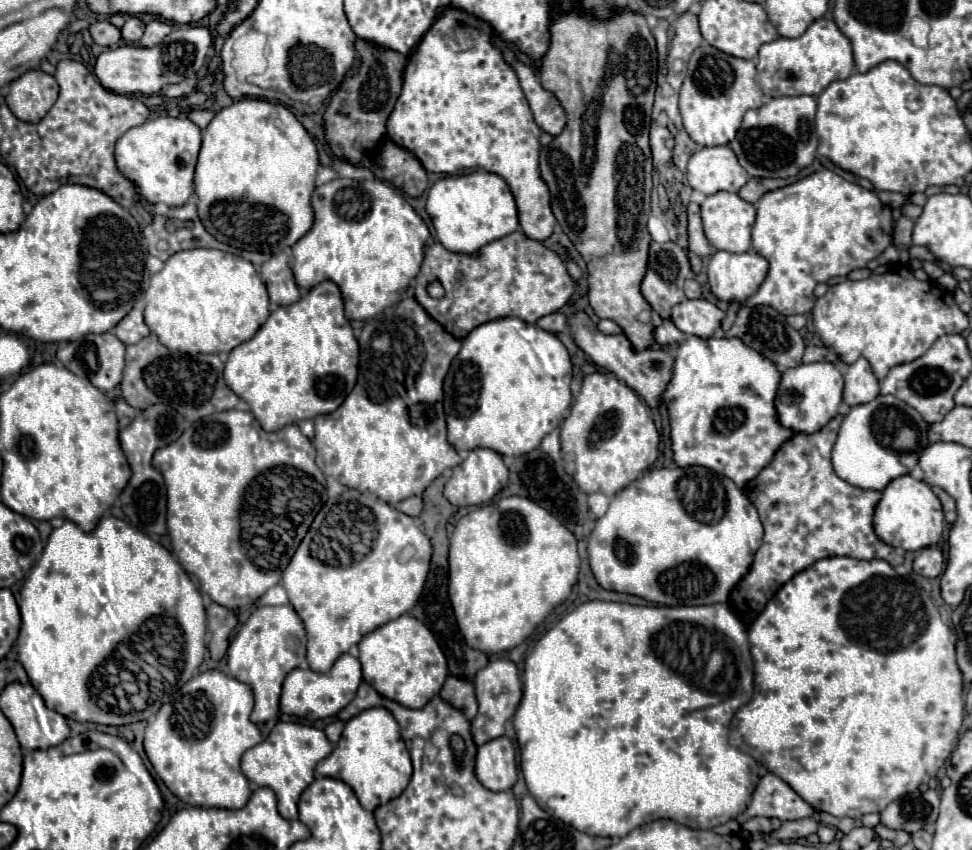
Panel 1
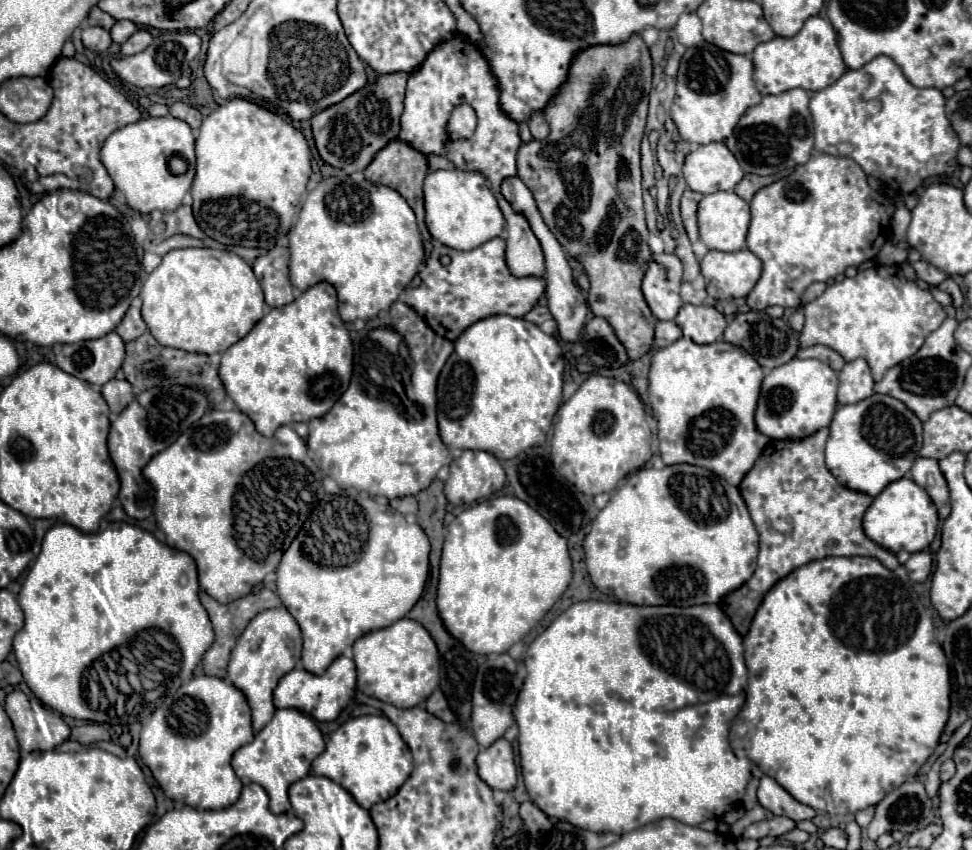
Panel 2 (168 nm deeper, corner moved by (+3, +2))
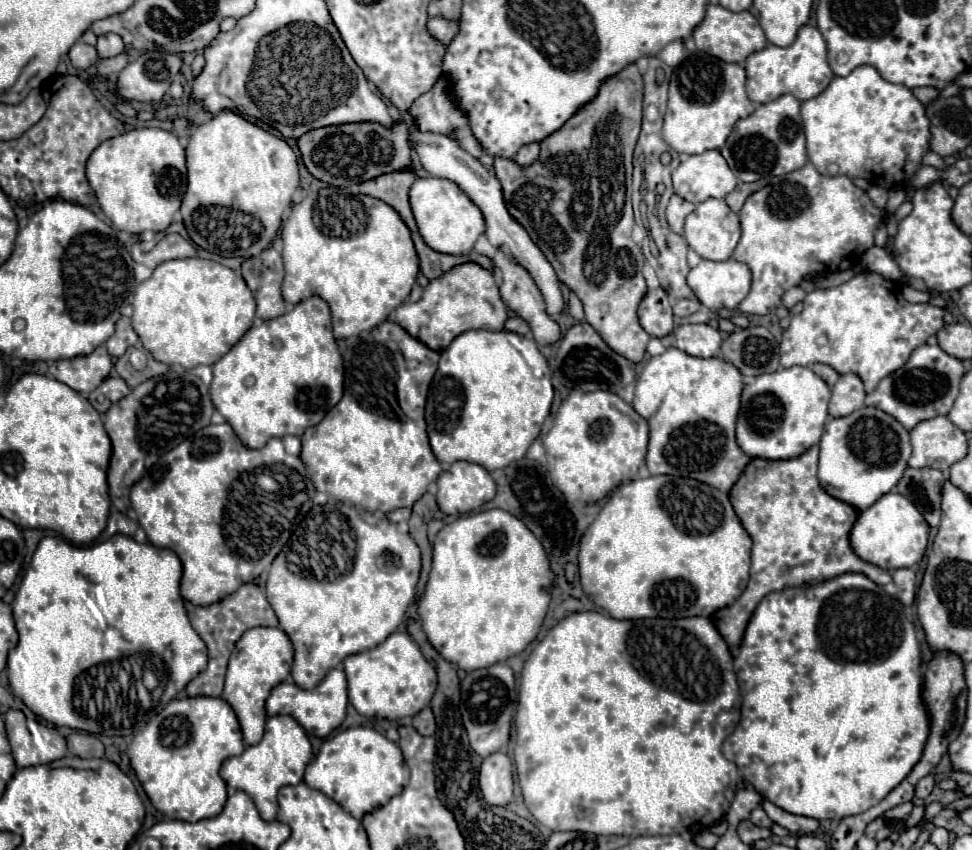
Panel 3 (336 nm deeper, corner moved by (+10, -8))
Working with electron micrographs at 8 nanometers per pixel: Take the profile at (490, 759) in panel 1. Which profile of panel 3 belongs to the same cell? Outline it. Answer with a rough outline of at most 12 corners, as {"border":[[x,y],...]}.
{"border":[[505,753],[483,759],[479,787],[489,805],[513,799]]}

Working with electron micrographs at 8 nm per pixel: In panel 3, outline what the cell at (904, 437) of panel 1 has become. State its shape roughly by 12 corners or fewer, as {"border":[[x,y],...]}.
{"border":[[877,407],[831,419],[819,483],[863,511],[893,491],[909,431]]}

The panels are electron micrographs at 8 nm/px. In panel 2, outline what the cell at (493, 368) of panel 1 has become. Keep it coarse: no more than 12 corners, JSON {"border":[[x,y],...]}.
{"border":[[476,321],[438,377],[444,445],[512,459],[562,405],[562,349]]}

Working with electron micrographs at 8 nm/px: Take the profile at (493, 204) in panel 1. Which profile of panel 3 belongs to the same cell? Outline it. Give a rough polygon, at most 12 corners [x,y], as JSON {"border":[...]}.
{"border":[[419,177],[409,203],[423,241],[465,255],[485,231],[449,179]]}

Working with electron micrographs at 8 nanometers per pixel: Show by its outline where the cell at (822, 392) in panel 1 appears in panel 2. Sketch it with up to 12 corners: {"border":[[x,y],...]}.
{"border":[[794,357],[764,377],[756,425],[804,439],[830,425],[838,373]]}

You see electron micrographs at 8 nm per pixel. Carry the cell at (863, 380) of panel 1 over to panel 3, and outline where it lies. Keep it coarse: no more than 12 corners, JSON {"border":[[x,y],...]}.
{"border":[[853,373],[841,375],[831,393],[829,415],[863,407],[865,389]]}

